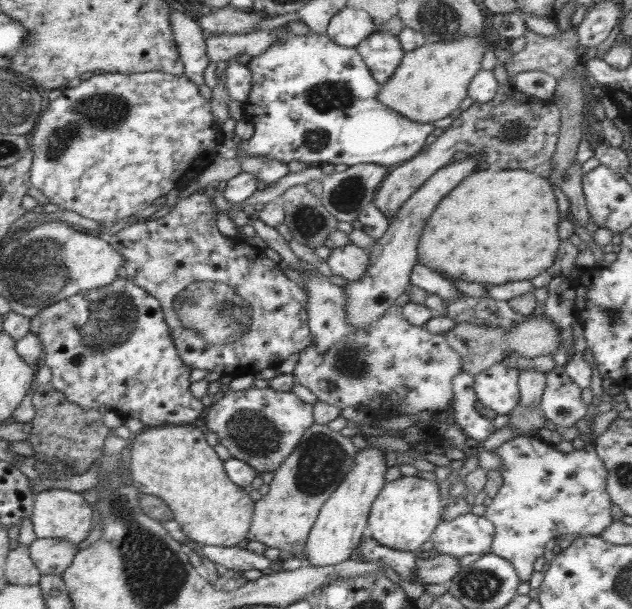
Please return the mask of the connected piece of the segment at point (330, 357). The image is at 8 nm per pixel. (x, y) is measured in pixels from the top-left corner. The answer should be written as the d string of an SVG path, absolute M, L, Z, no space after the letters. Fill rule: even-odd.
M259 219L254 220L254 222L250 221L249 224L255 228L256 237L263 240L264 247L272 248L272 250L276 250L276 252L280 254L283 266L290 266L292 270L298 270L301 275L304 273L305 277L308 276L308 286L306 286L305 289L307 296L306 312L308 313L308 324L309 331L312 335L312 344L309 344L304 350L298 353L299 360L297 361L297 364L293 370L293 376L295 377L295 381L298 384L306 386L308 390L311 390L314 394L316 394L318 401L332 404L332 406L336 406L336 408L341 410L348 408L348 406L360 406L361 408L366 408L367 412L369 412L369 415L373 416L373 419L376 421L381 419L389 420L391 418L404 416L407 414L408 416L413 416L416 418L420 426L430 427L430 425L436 421L437 416L439 416L439 413L442 410L450 408L450 404L453 400L452 381L454 376L456 376L461 371L462 361L461 356L449 345L449 342L444 338L444 335L434 334L432 332L428 332L428 330L424 329L423 327L410 324L410 321L407 321L403 317L403 307L396 304L389 306L371 327L368 327L367 329L355 329L352 325L349 325L349 322L347 321L348 297L346 294L344 294L344 290L342 290L340 286L335 286L332 284L329 278L322 276L316 269L313 270L314 274L304 272L302 266L305 264L305 262L294 255L288 246L288 241L278 232L277 228L270 227L264 222L261 222Z

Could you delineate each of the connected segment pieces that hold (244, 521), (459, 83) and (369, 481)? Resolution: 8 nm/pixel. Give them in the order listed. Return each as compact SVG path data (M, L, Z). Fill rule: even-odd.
M188 424L150 427L141 433L135 433L129 441L131 482L140 492L164 500L173 512L173 519L189 540L202 545L236 546L247 538L255 503L250 499L248 489L234 484L227 477L224 460L208 445L203 434Z
M467 36L450 42L426 42L405 52L394 74L381 85L377 99L414 122L432 124L446 118L468 96L468 85L481 69L482 57L489 48L482 42L482 36Z
M369 445L359 449L354 466L346 474L337 489L322 505L314 526L310 529L303 554L312 566L334 566L348 560L357 550L359 542L367 534L367 518L374 500L385 485L385 456L383 451Z

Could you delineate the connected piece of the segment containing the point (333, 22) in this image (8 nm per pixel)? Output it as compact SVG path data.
M346 6L330 19L325 34L338 46L355 48L376 31L373 17L366 10Z

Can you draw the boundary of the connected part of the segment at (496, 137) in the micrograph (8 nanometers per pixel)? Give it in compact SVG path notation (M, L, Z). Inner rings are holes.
M513 76L509 77L510 85L500 85L497 93L492 100L484 103L476 103L469 107L452 121L452 126L445 129L436 142L426 147L425 150L414 156L410 161L406 161L402 166L394 168L388 174L374 196L375 206L384 214L386 219L390 220L394 216L394 212L398 212L426 180L430 179L438 170L446 167L446 164L454 161L456 152L464 152L467 155L474 154L479 160L488 163L491 169L505 170L526 170L549 179L552 175L552 158L557 148L559 130L561 127L560 109L550 99L542 100L534 96L528 96L520 92L513 84Z

